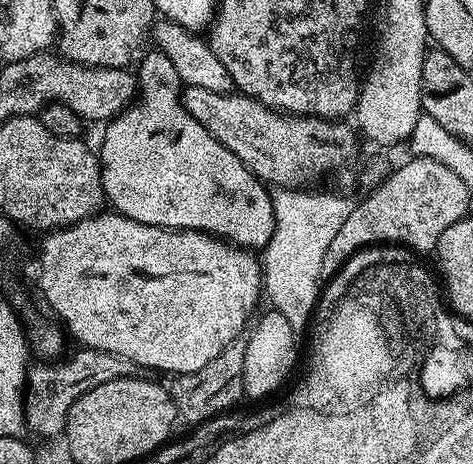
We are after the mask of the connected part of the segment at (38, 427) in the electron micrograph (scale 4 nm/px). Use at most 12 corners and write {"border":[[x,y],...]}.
{"border":[[81,347],[30,364],[28,432],[60,438],[75,399],[134,376],[131,359]]}

